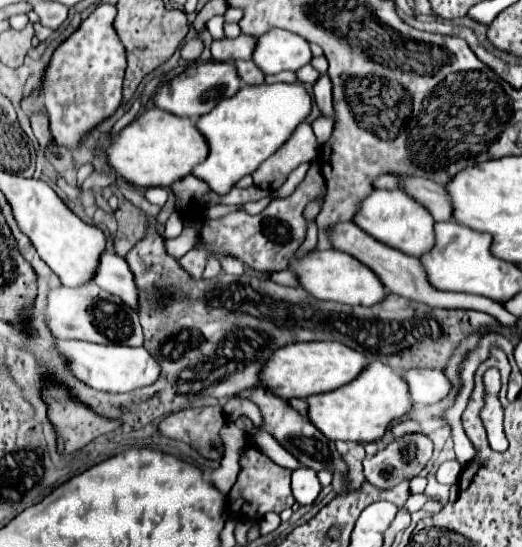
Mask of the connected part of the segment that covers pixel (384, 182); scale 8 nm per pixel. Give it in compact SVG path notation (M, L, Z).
M392 174L381 175L373 185L376 189L400 189L399 180Z

